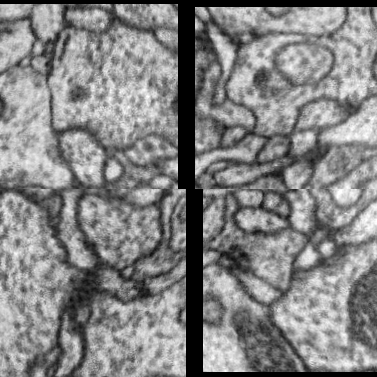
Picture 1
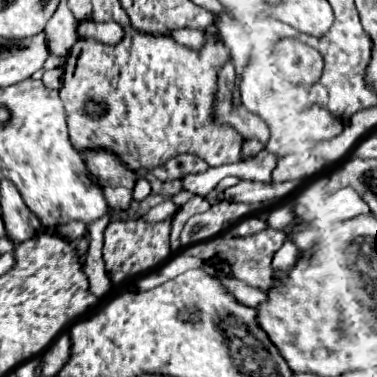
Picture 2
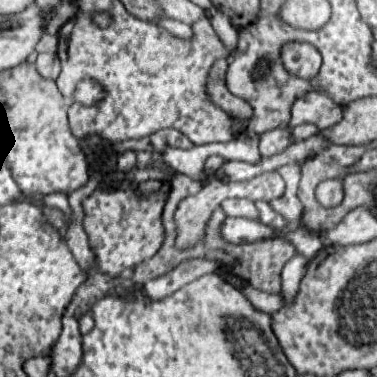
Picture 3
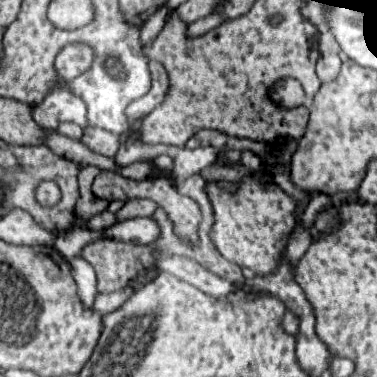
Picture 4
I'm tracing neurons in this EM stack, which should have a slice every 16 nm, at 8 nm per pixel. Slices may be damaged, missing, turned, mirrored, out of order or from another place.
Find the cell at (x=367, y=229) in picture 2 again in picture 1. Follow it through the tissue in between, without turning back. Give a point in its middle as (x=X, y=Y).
(x=374, y=303)

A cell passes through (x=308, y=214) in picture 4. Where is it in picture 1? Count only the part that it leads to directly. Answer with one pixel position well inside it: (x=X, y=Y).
(x=40, y=191)

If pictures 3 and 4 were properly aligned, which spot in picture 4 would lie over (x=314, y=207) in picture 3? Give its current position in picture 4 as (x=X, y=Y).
(x=62, y=207)

